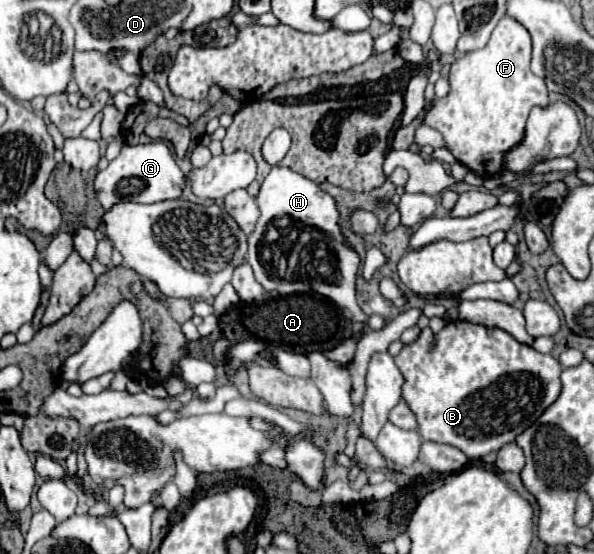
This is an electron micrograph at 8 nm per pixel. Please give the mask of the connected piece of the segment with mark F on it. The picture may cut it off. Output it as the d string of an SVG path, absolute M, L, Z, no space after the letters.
M512 17L500 19L496 29L492 31L490 41L484 49L464 53L450 67L450 93L444 99L434 99L430 109L424 113L424 123L442 133L446 141L446 149L464 163L474 175L482 179L490 179L504 169L506 153L522 143L526 121L532 107L548 107L548 91L544 79L536 77L530 71L532 57L532 39L524 25L520 25Z

